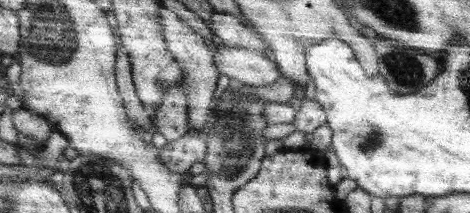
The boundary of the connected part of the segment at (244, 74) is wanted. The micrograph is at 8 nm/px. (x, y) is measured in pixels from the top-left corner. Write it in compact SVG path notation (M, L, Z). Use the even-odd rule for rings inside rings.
M215 48L215 64L221 76L229 80L239 80L243 86L269 86L283 78L269 54L249 52L243 48Z

